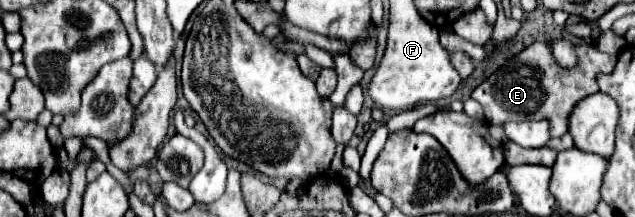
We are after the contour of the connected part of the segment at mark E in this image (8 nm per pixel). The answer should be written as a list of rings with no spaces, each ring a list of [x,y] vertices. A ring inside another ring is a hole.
[[[536,41],[516,57],[506,61],[482,85],[478,85],[472,91],[472,99],[476,99],[484,107],[488,123],[498,125],[508,119],[516,121],[544,119],[550,123],[550,135],[560,137],[568,133],[568,115],[572,107],[580,99],[598,91],[596,75],[612,73],[616,67],[616,55],[602,53],[590,43],[576,45],[576,55],[578,55],[578,67],[564,69],[554,61],[552,51],[548,51],[548,45],[544,41]]]

